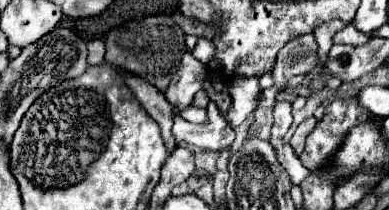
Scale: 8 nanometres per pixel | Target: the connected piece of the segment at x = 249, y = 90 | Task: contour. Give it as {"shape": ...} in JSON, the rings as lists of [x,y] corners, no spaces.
{"shape":[[[236,78],[236,82],[230,84],[230,94],[234,100],[230,110],[226,112],[226,120],[230,122],[230,126],[236,128],[256,110],[258,92],[258,78]]]}

